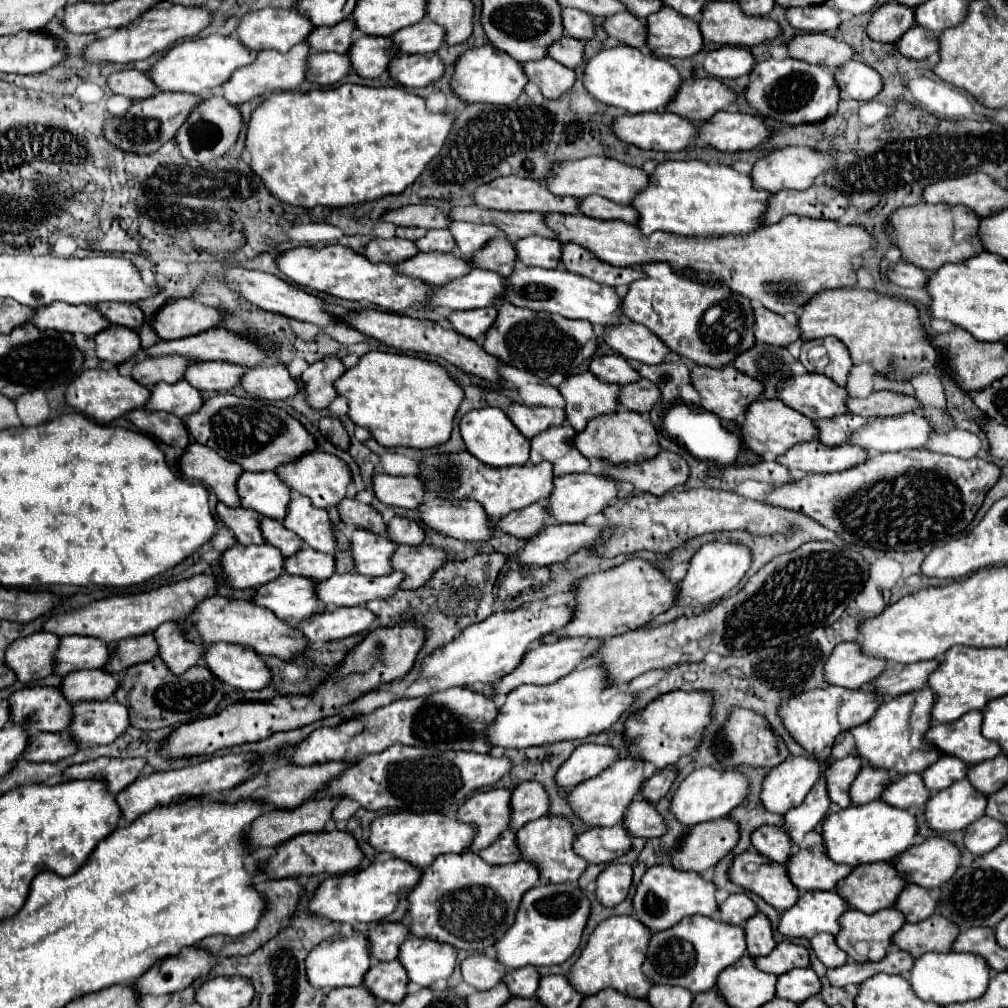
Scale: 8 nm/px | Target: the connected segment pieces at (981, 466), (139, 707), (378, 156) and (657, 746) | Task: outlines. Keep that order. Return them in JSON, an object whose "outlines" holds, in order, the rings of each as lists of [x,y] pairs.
{"outlines":[[[[907,449],[897,453],[875,453],[865,463],[829,475],[805,475],[799,481],[773,487],[765,503],[789,511],[801,511],[823,527],[835,531],[845,543],[873,547],[883,551],[913,551],[933,541],[947,541],[959,535],[973,521],[987,491],[997,483],[1001,471],[983,459],[959,459],[931,453],[925,449]]],[[[155,657],[147,663],[129,667],[121,677],[119,689],[113,693],[113,699],[125,703],[133,727],[143,731],[153,731],[153,729],[183,725],[193,719],[215,713],[215,707],[223,699],[223,695],[225,695],[225,685],[217,681],[207,667],[193,665],[185,673],[175,675],[169,669],[165,669],[165,663],[159,657]]],[[[345,83],[331,89],[311,89],[307,93],[273,93],[253,111],[245,145],[251,153],[251,169],[279,201],[301,207],[343,207],[403,193],[441,151],[453,121],[453,113],[429,111],[423,97],[403,87],[363,87]]],[[[671,691],[657,697],[637,715],[631,715],[625,723],[625,739],[631,757],[641,757],[653,763],[657,769],[677,763],[681,757],[691,755],[699,745],[707,725],[713,719],[713,693],[709,691]]]]}

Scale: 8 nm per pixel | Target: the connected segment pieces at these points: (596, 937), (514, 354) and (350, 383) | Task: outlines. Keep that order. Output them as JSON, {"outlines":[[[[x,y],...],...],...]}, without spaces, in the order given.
{"outlines":[[[[615,915],[605,919],[591,933],[587,947],[581,951],[581,957],[571,967],[569,973],[571,985],[575,985],[577,991],[585,995],[593,995],[601,989],[613,987],[629,997],[647,997],[651,989],[651,981],[643,975],[641,965],[645,961],[645,949],[649,945],[651,935],[653,933],[631,915]]],[[[503,303],[499,305],[495,323],[485,335],[483,349],[503,363],[529,371],[537,377],[547,377],[551,373],[571,375],[579,363],[585,363],[595,355],[595,339],[597,337],[593,333],[593,325],[589,321],[573,321],[561,315],[537,313]]],[[[381,351],[361,355],[359,363],[335,381],[335,391],[349,403],[349,419],[359,427],[367,427],[383,447],[427,449],[445,443],[463,399],[459,385],[439,365],[403,353]]]]}

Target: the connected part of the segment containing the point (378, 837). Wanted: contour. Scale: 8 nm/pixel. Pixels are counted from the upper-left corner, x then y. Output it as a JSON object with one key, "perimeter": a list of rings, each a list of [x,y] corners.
{"perimeter":[[[399,811],[399,813],[381,815],[371,823],[369,843],[381,853],[387,851],[393,857],[399,857],[403,861],[409,861],[415,867],[425,869],[425,865],[431,865],[443,853],[461,853],[469,849],[475,833],[477,833],[477,825],[457,821],[455,817],[447,817],[443,813]]]}

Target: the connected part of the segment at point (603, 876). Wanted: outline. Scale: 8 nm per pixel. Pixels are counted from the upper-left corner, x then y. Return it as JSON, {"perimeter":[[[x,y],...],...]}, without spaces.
{"perimeter":[[[609,863],[607,867],[597,877],[595,895],[605,907],[615,907],[629,895],[633,883],[633,869],[631,865],[621,865],[621,863]]]}

